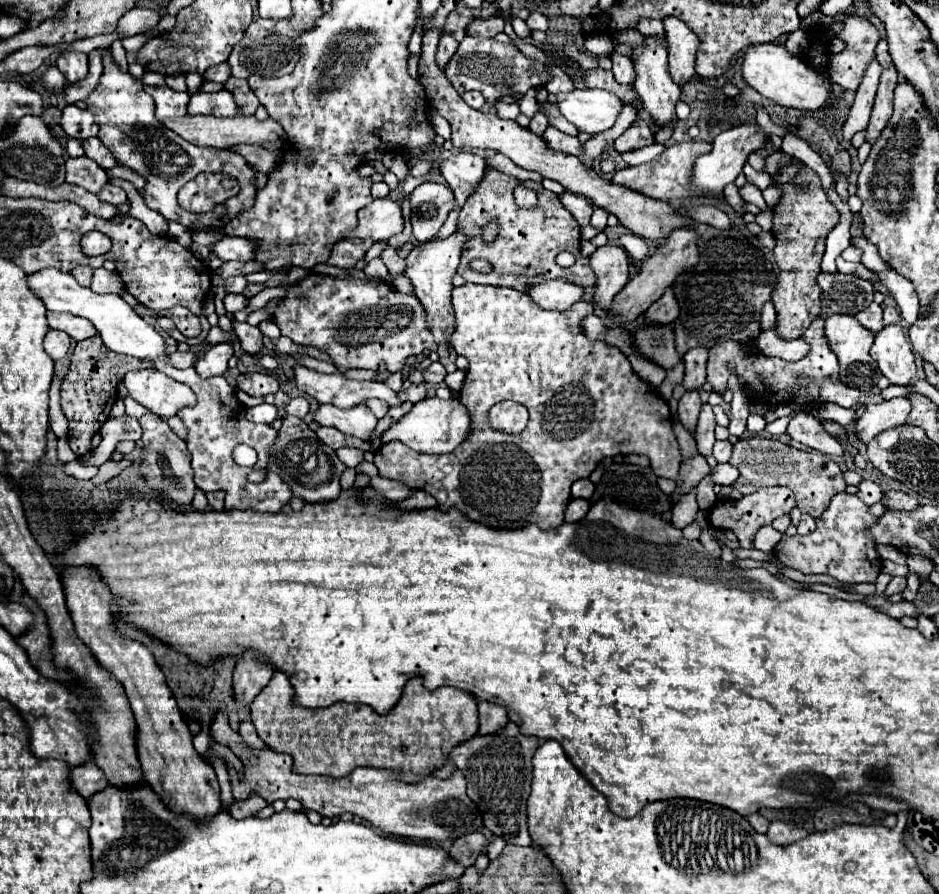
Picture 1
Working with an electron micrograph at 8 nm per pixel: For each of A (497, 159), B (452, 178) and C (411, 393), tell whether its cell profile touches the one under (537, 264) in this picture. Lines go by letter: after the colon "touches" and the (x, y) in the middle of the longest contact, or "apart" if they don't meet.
A: touches (512, 176)
B: touches (476, 188)
C: apart

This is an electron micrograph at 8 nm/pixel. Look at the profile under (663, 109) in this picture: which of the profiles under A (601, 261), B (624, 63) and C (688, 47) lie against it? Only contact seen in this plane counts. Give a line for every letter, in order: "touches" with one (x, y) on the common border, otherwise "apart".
A: apart
B: touches (634, 70)
C: touches (669, 71)

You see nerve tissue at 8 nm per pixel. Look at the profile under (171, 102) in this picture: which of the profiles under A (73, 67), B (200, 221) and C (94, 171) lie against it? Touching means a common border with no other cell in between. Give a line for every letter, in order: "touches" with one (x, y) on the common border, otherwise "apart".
A: apart
B: touches (153, 102)
C: apart

